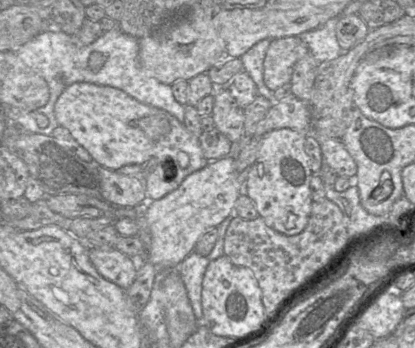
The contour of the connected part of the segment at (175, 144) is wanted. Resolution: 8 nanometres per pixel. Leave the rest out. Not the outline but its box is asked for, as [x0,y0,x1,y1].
[54,82,209,175]

